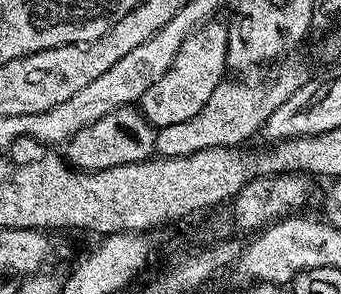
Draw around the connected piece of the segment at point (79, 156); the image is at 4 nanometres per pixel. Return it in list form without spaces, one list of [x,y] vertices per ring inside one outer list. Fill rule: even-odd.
[[[123,105],[107,112],[65,144],[64,155],[77,170],[87,173],[112,169],[116,165],[139,163],[155,154],[158,132],[137,106]]]

